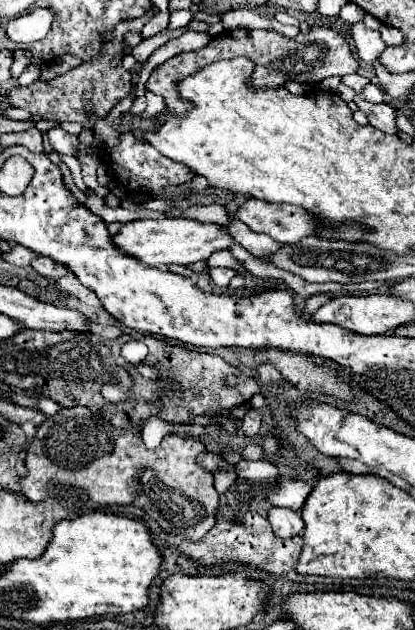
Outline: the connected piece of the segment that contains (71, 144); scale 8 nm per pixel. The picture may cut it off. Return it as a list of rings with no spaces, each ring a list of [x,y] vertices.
[[[58,126],[58,128],[48,130],[48,138],[50,138],[50,144],[52,144],[52,148],[54,148],[56,152],[60,152],[60,154],[70,154],[70,156],[76,154],[78,136],[68,134],[68,132],[64,132],[64,130]]]

